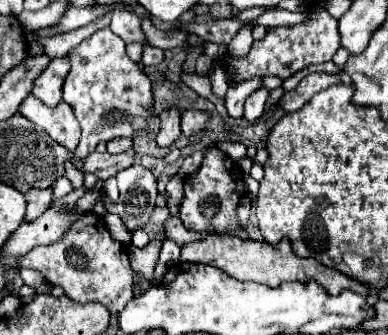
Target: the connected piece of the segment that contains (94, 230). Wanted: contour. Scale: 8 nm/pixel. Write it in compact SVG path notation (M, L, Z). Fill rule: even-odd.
M85 212L61 242L33 248L33 252L21 260L21 268L39 270L49 284L63 288L73 302L99 302L111 314L119 312L133 298L133 270L127 248L111 238L105 220L93 212Z

